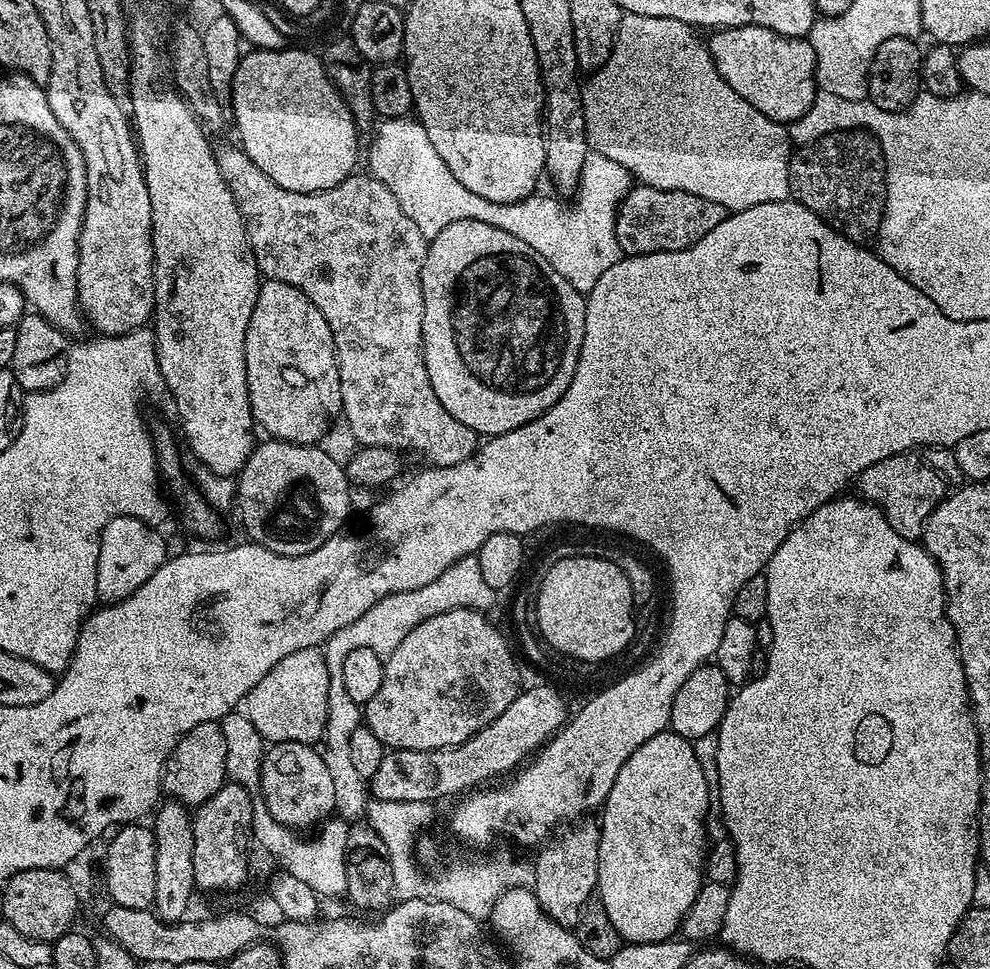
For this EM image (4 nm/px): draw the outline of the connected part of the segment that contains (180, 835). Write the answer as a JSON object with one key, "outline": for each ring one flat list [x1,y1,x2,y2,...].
{"outline":[[163,801,153,815,154,850,154,911,162,920,180,922,189,915,188,903,198,889,194,882,193,828,189,809,180,801]]}

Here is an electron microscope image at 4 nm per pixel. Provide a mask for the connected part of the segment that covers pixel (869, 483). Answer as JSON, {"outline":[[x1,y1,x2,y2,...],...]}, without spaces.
{"outline":[[925,446,899,452,882,462,874,462,858,477,859,495,869,504,876,505,880,513,902,534,902,538,919,541,930,514,944,501,950,490,961,487,962,477,955,451,948,446]]}

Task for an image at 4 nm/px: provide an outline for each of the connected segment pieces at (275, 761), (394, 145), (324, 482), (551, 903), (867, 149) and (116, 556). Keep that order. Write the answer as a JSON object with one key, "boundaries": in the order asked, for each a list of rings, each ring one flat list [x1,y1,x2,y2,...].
{"boundaries":[[[282,743,267,749,260,767,260,791,268,812,288,828,308,828,324,820,337,807,334,782,323,755,311,744]],[[385,117,377,123,372,134,374,136,366,154,369,175,382,181,390,189,394,198,398,200,398,206,405,211,406,218,414,223,426,240,437,237,454,221,470,220,497,226,500,230,506,230,506,234,514,234,514,238,526,242,526,246,530,246,530,250,546,258,546,262,550,262,550,266,554,266,554,270,558,270,558,274,562,274,562,278,566,278,566,282,570,282,574,290,585,294,592,289,594,282,598,282,598,278,602,278,602,274,606,274,606,270,610,270,612,264,621,259,622,253,616,237,616,211,622,198,626,198,628,191,633,188,634,177,626,170,626,166,618,166,614,158,606,158,606,154,589,150,586,162,582,162,580,185,574,193,576,201,560,212,560,198,556,196,550,198,533,194,518,202,498,203,471,193,458,178,454,178,449,166,439,157,438,150,431,145,426,128,413,117]],[[265,439,265,444,257,443,253,447,250,458,245,462,244,468,238,474,238,479,235,481,236,498,234,501,235,507,240,507,240,520,244,523,244,528,248,531,247,539,253,544,261,544,266,550,274,550,283,556,297,556,298,554,306,554,310,550,318,550,318,546,322,546,322,542,326,542,331,536,335,536,337,532,345,527,344,524,348,520,348,511,352,508,352,492,348,482,348,473,345,465,340,464,328,452,323,452,323,447,315,444,291,444,285,440]],[[595,823,579,824,565,827,557,840,549,839,546,846,537,851,539,854,532,864,535,870,532,891,537,902,547,916,567,928,575,927,597,884,600,830]],[[857,130,828,133,808,144,799,145,788,157,788,190,791,199,818,214,847,240,868,242,875,237,884,217,884,200,888,197,885,182,886,166,882,146,871,132]],[[126,516,120,526,124,544,104,542,98,550,96,598,104,604,116,604,130,598,130,594,134,594,134,590,138,590,138,586,142,586,142,582,146,582,146,578,150,578,150,574,154,574,154,570,158,570,158,566,162,566,170,555,170,549,164,545,163,538,156,533,159,531,153,525,133,516]]]}

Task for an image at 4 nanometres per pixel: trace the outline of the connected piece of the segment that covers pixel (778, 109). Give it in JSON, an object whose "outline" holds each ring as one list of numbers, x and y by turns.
{"outline":[[762,26,721,28,711,33,706,43,718,74,754,110,766,114,774,122,788,126,800,119,810,109,818,91,816,83,815,54,807,39,798,36,774,34]]}

